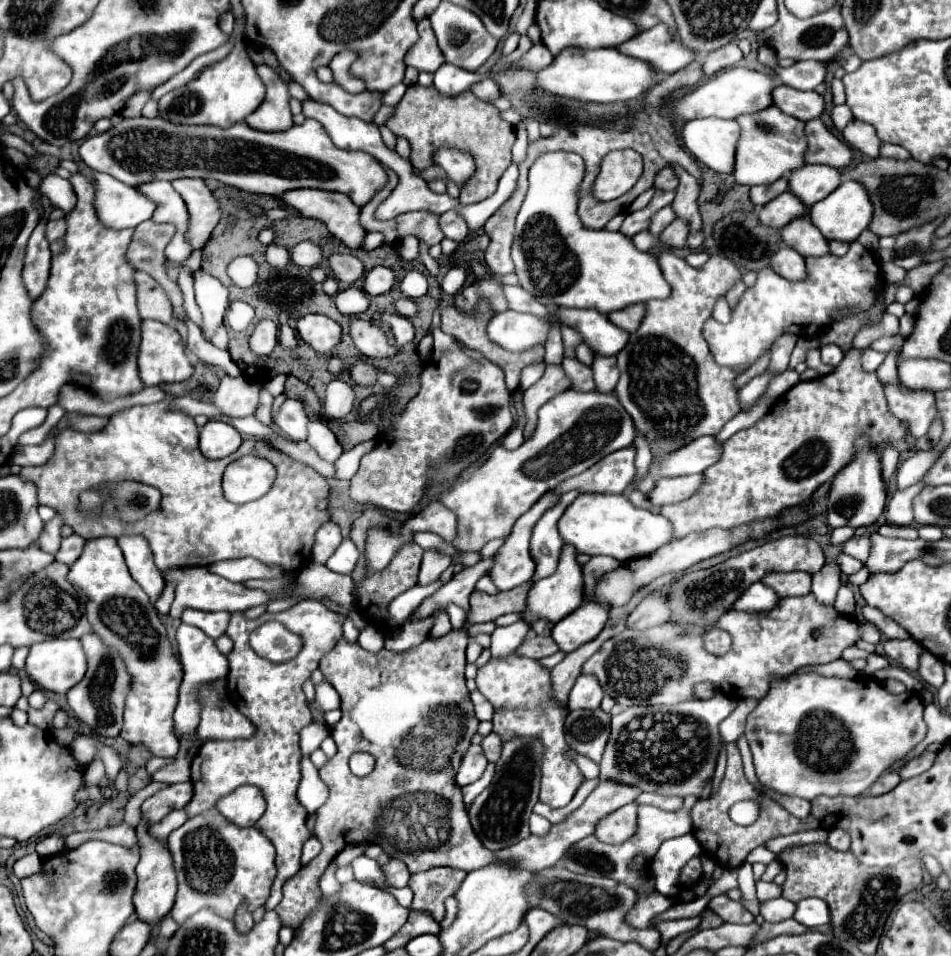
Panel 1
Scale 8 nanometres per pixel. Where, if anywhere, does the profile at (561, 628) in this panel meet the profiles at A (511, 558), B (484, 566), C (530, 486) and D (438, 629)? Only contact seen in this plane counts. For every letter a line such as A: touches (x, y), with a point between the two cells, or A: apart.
A: apart
B: apart
C: apart
D: apart

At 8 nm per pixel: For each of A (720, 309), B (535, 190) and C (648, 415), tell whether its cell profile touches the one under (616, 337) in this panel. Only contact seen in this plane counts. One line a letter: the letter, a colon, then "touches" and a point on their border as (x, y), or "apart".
A: apart
B: touches (585, 308)
C: touches (625, 345)

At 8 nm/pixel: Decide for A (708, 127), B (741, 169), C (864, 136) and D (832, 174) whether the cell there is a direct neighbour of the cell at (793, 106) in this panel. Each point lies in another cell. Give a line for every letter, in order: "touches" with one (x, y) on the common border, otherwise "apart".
A: apart
B: touches (788, 114)
C: apart
D: apart

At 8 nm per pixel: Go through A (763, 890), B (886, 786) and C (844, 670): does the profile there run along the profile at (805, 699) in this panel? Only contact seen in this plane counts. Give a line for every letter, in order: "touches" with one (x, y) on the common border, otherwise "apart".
A: apart
B: touches (874, 782)
C: touches (833, 676)

